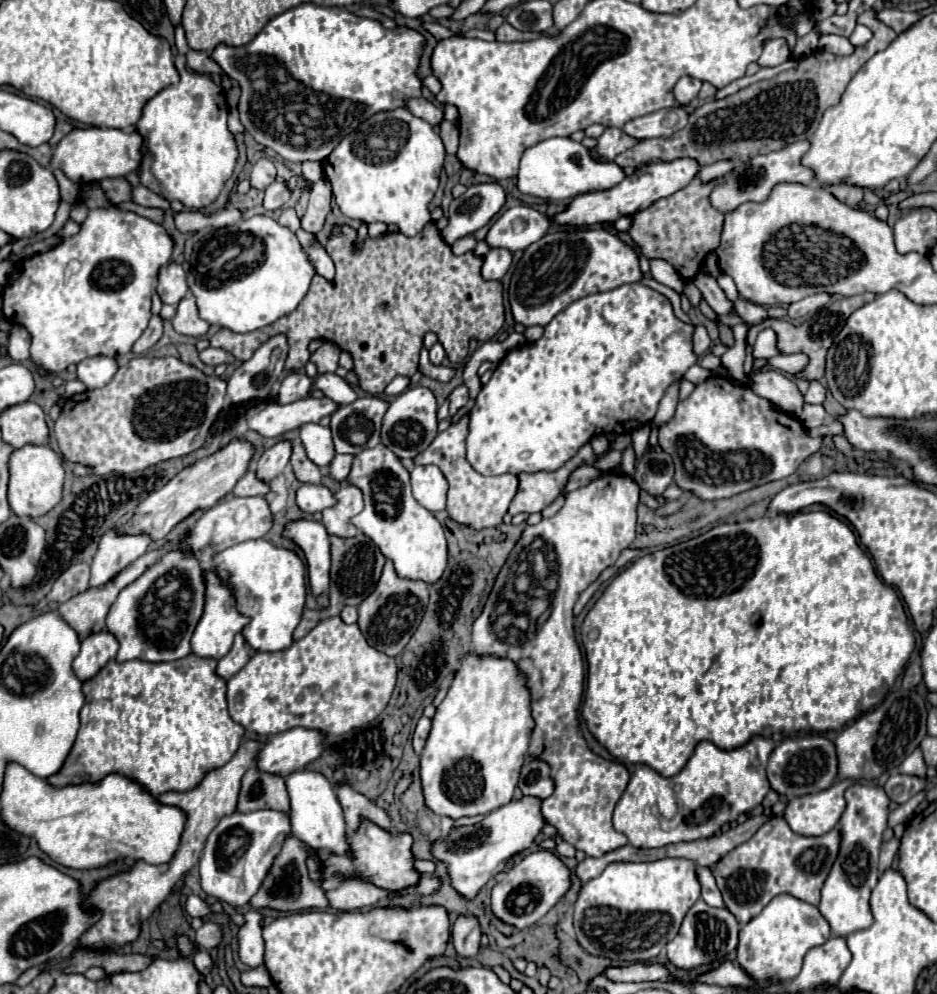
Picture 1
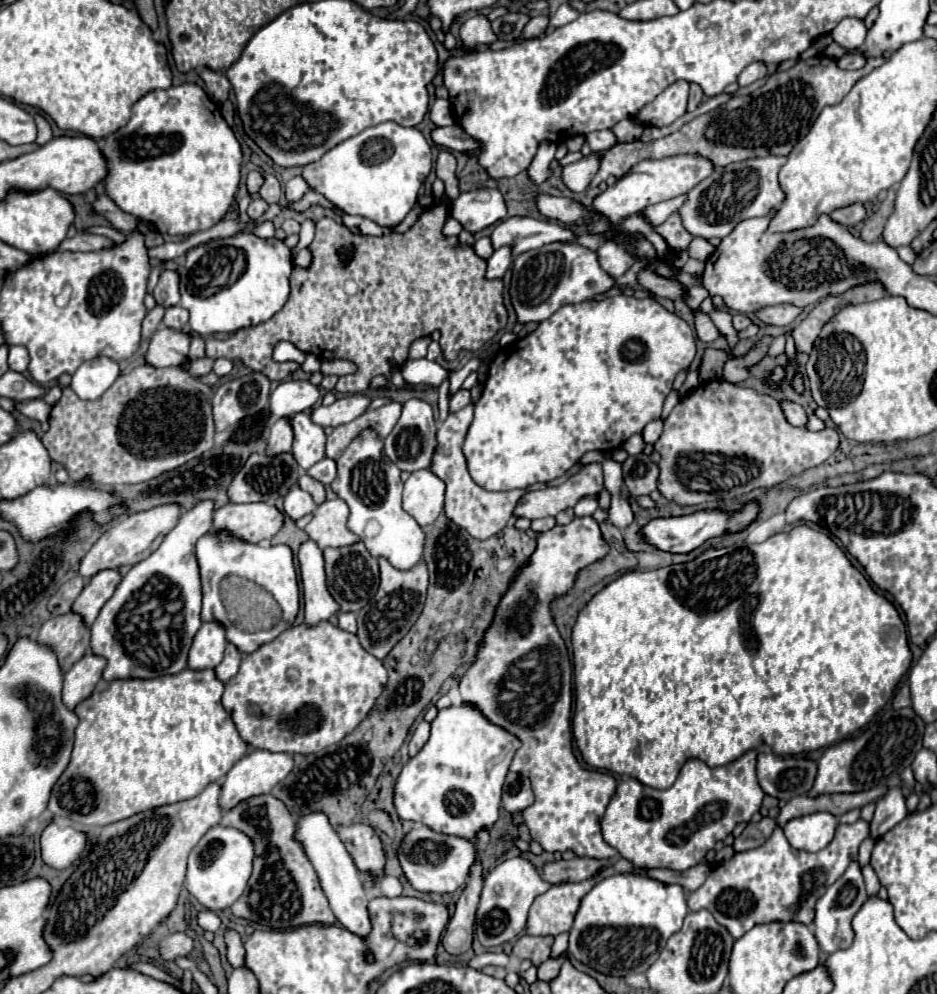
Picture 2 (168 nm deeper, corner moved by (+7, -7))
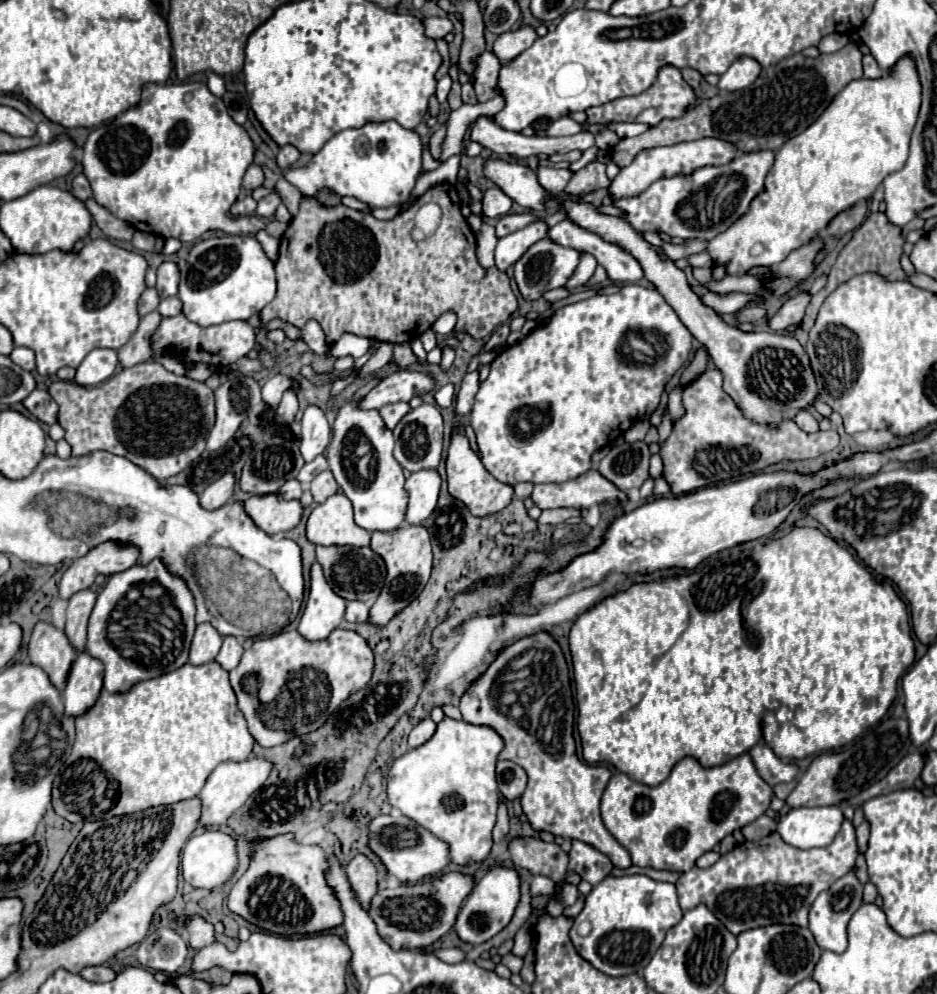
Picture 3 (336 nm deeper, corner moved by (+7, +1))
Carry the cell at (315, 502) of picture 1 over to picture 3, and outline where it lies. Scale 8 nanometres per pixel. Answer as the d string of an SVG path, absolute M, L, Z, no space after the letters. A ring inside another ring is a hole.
M288 480L282 488L280 488L280 496L284 500L300 500L302 498L302 484L298 480Z

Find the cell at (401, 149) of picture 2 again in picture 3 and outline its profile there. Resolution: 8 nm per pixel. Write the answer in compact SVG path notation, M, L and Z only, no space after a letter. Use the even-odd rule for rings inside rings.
M386 120L342 130L330 138L306 166L290 168L284 178L304 196L314 196L318 190L330 188L340 196L354 196L356 200L374 208L392 208L408 200L420 174L422 140L418 132L404 128L394 120ZM358 140L364 140L364 146L358 146Z

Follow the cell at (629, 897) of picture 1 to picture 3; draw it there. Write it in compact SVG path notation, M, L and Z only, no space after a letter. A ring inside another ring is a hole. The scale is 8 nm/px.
M630 874L630 876L608 876L600 884L592 888L586 896L582 912L574 918L570 940L576 952L588 960L596 970L608 976L628 976L628 974L642 974L644 966L652 960L652 954L662 946L666 932L674 928L682 918L682 908L678 904L676 886L670 882L658 882L648 876Z

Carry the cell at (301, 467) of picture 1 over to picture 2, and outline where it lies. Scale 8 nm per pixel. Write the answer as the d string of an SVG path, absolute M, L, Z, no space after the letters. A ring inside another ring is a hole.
M302 474L300 480L298 480L298 486L300 486L302 490L306 490L306 492L314 498L316 504L322 504L322 502L326 500L326 488L324 488L322 482L318 482L318 480L314 480L314 478Z

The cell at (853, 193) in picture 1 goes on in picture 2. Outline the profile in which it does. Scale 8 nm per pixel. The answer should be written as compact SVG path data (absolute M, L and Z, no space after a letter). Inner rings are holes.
M852 204L852 206L846 206L846 208L834 210L830 214L830 218L844 228L854 228L858 222L862 222L866 218L866 208L862 204Z

